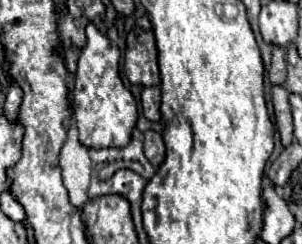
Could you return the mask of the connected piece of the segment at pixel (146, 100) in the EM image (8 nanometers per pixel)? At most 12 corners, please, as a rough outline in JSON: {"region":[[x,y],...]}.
{"region":[[144,87],[142,111],[160,121],[160,87]]}

